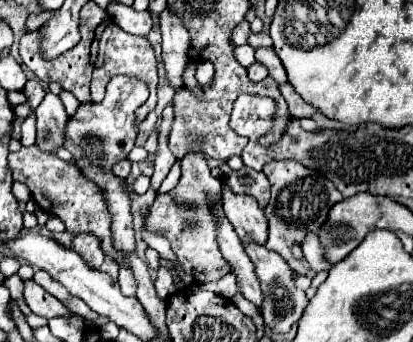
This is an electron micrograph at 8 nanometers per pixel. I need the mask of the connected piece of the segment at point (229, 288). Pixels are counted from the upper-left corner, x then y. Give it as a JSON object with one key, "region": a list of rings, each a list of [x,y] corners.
{"region":[[[232,272],[219,280],[200,284],[199,287],[201,290],[210,291],[217,295],[220,294],[224,298],[232,298],[239,293],[239,287]]]}

